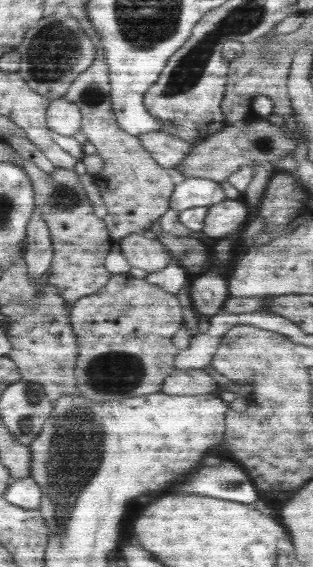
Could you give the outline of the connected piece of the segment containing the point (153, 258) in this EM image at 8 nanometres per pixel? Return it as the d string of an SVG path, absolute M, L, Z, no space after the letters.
M143 233L126 235L116 243L133 268L144 269L149 273L161 271L172 259L165 245L157 239L148 239Z

